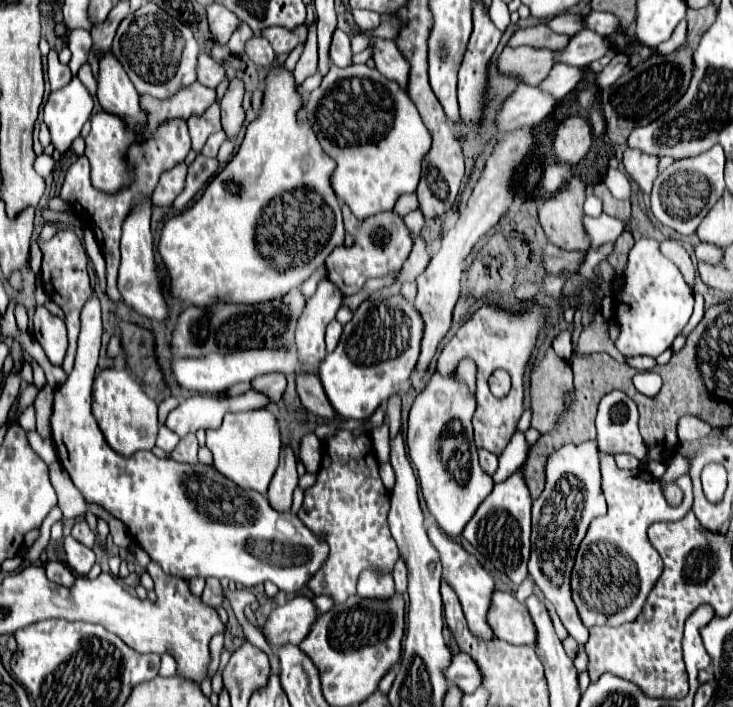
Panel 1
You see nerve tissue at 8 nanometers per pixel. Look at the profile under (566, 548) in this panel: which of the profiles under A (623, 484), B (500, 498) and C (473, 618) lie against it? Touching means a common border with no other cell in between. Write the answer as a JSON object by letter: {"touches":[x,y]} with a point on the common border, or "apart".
{"A":{"touches":[582,540]},"B":{"touches":[529,552]},"C":"apart"}

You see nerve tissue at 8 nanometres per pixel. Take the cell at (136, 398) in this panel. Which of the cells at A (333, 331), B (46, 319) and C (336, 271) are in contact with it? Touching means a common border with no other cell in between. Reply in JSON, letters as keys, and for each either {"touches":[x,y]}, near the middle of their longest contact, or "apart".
{"A":"apart","B":"apart","C":"apart"}

